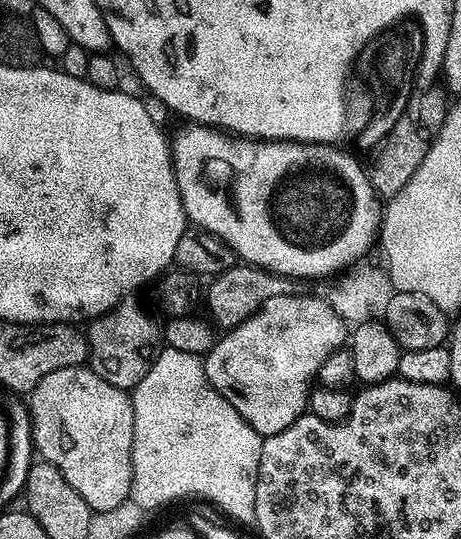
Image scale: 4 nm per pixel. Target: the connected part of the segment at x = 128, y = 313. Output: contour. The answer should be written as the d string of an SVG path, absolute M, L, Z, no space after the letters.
M128 297L104 315L96 315L86 328L89 348L89 366L109 385L133 389L149 373L155 364L155 356L161 350L161 327L134 298Z

